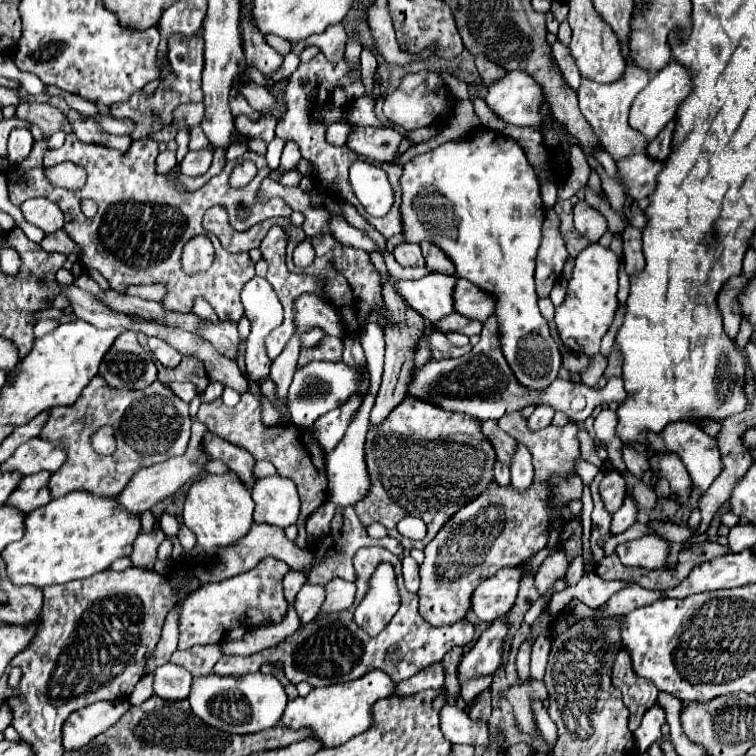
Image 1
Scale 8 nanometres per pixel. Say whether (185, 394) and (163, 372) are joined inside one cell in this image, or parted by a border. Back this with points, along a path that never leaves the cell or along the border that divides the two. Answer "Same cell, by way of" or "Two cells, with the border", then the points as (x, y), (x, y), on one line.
Two cells, with the border (167, 383), (188, 381), (197, 386), (198, 392), (200, 394)

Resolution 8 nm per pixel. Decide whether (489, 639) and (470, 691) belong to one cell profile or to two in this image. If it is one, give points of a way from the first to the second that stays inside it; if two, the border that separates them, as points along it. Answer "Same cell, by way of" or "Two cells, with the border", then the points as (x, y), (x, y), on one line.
Two cells, with the border (461, 685), (466, 684), (466, 682), (469, 682), (470, 680), (475, 680), (484, 676), (493, 676)

